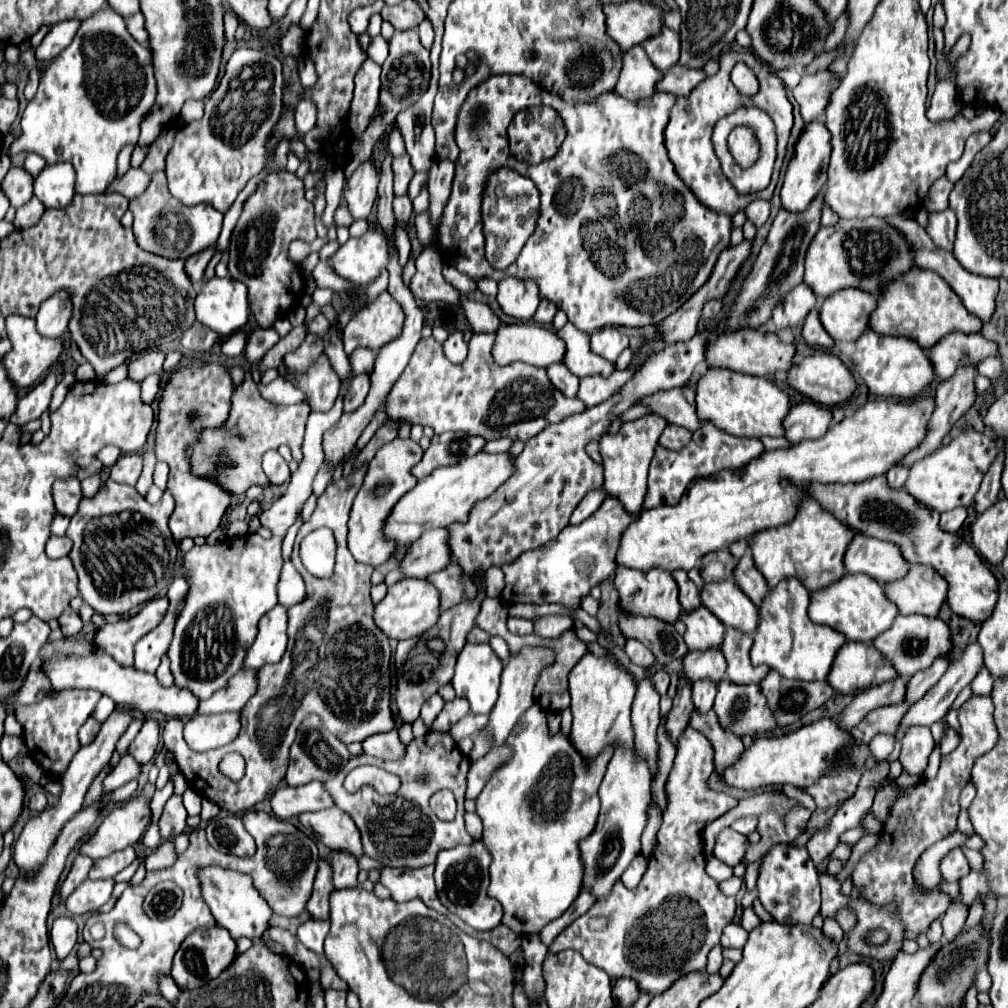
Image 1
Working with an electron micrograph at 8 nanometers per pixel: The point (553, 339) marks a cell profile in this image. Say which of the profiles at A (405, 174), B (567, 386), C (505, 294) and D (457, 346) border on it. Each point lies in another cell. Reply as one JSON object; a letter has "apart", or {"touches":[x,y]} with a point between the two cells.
{"A":"apart","B":{"touches":[553,364]},"C":{"touches":[521,320]},"D":"apart"}

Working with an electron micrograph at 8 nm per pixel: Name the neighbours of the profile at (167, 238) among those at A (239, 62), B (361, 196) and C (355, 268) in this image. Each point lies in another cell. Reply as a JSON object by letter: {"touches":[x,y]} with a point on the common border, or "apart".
{"A":{"touches":[186,205]},"B":"apart","C":"apart"}

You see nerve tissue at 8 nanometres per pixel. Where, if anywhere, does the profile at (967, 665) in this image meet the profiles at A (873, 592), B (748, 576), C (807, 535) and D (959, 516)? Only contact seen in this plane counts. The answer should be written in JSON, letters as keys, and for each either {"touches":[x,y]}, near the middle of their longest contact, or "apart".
{"A":"apart","B":"apart","C":"apart","D":"apart"}

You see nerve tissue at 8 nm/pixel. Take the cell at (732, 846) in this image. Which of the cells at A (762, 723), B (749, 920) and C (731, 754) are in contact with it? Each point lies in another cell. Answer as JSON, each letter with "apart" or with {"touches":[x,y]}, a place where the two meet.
{"A":"apart","B":"apart","C":"apart"}

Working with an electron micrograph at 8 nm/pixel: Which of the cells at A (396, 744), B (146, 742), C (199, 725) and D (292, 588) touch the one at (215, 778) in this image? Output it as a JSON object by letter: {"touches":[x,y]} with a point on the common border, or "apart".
{"A":{"touches":[379,732]},"B":{"touches":[161,731]},"C":{"touches":[210,749]},"D":{"touches":[303,583]}}

